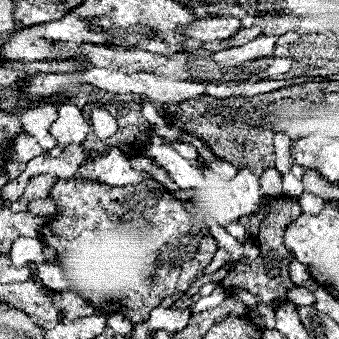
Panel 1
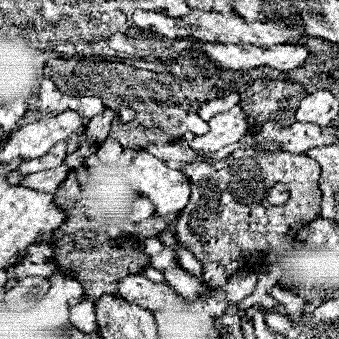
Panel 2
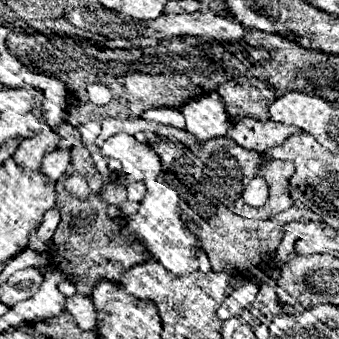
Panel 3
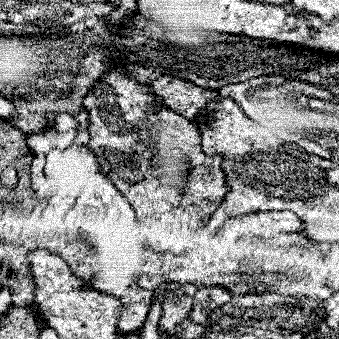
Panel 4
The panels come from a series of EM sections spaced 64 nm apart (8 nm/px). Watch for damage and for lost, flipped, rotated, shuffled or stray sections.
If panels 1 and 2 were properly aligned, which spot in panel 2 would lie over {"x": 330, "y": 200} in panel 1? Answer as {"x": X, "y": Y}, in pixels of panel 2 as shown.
{"x": 36, "y": 171}

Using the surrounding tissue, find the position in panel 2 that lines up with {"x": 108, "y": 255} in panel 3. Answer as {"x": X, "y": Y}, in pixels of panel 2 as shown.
{"x": 106, "y": 270}

